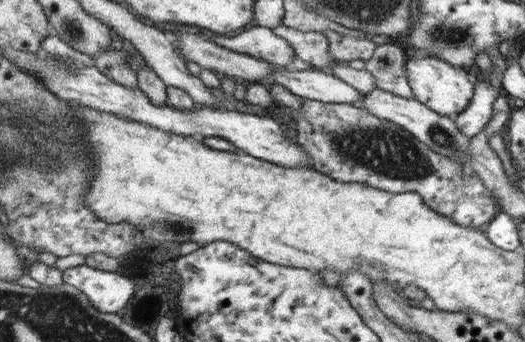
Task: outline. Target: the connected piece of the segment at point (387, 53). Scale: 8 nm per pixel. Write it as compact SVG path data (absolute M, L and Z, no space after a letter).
M378 40L374 55L365 61L365 69L376 78L378 89L410 99L414 97L407 79L406 61L407 52Z

